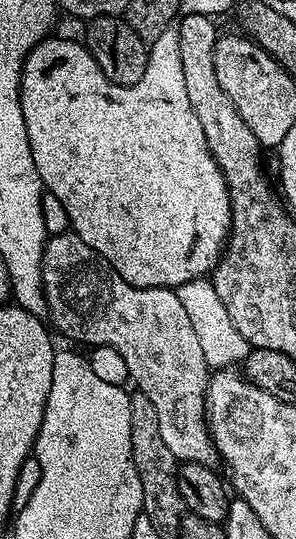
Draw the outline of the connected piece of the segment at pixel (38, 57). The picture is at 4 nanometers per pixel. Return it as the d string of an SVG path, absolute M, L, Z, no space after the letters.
M170 27L166 31L162 31L162 35L158 35L156 41L151 42L148 51L148 62L146 63L146 71L142 75L142 79L138 79L138 83L133 85L116 85L113 81L107 81L102 75L102 71L98 67L98 63L94 63L94 55L90 55L88 46L79 40L71 41L68 37L56 37L57 35L49 35L44 40L39 41L33 49L28 52L28 58L24 61L24 66L20 72L20 102L22 103L22 119L26 119L26 135L30 139L30 151L34 155L34 167L40 176L41 186L49 194L50 192L56 196L58 204L64 208L64 213L68 216L71 232L77 233L82 239L82 243L86 243L94 251L98 251L98 255L102 255L102 259L106 259L106 263L110 263L110 267L114 267L114 271L118 271L118 275L122 275L122 279L126 279L126 283L130 283L134 287L142 287L143 289L176 289L182 283L191 283L199 277L207 278L212 270L216 268L216 264L220 262L220 254L224 252L224 247L228 239L228 232L232 229L232 212L230 211L230 195L228 194L228 184L222 175L222 171L218 167L218 163L214 159L214 155L210 151L210 147L206 143L206 134L202 132L202 123L198 123L198 115L194 115L194 107L190 107L190 98L186 95L186 79L182 76L182 51L178 51L179 32L175 28Z

